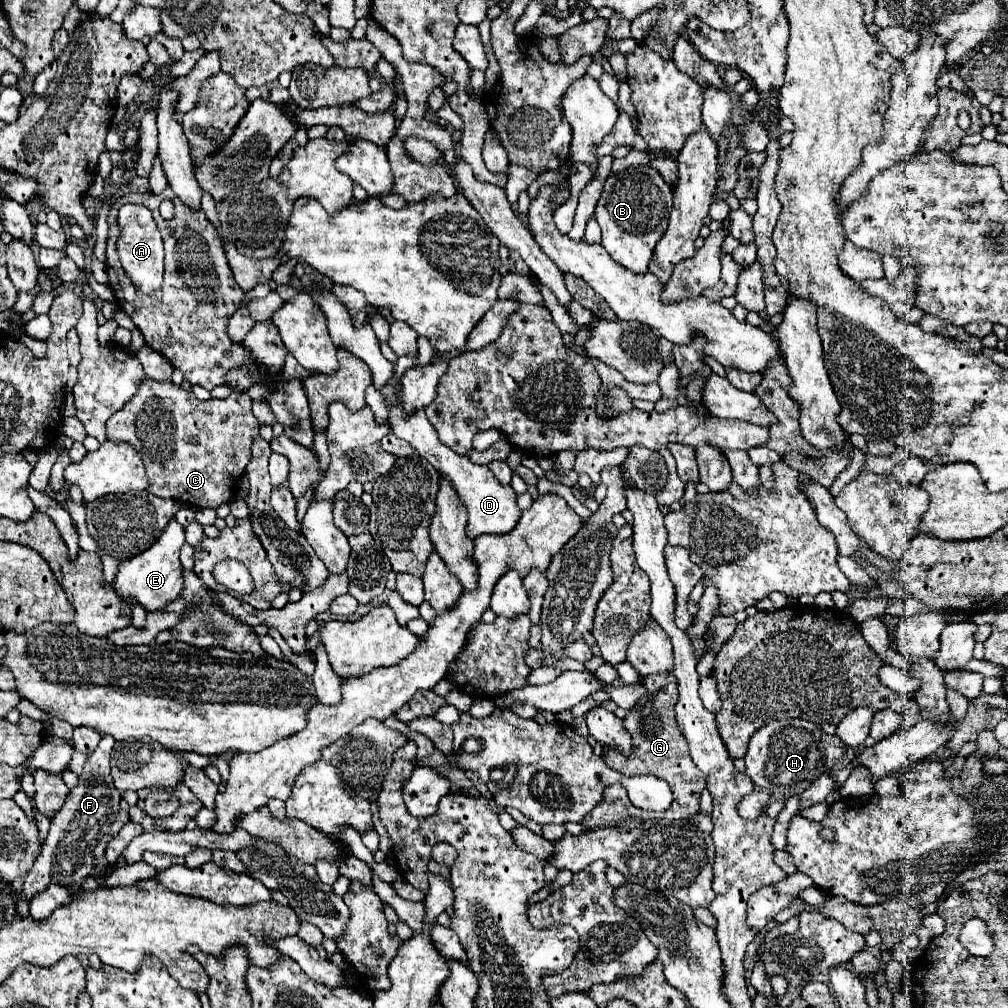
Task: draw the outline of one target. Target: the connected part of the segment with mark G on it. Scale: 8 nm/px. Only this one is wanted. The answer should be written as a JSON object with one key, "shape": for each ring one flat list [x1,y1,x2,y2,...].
{"shape":[[673,671,657,673,653,677,645,677,643,685,647,687,647,695,645,695,643,703,637,703,623,719,625,729,633,737,633,753,629,753,629,757,625,757,623,753,609,749,603,755,603,761,605,761,605,765,609,765,611,769,615,769,623,775,665,777,665,781,671,785,673,795,675,795,671,809,667,809,667,817,669,819,677,817,677,815,685,815,685,819,693,817,699,811,699,797,701,797,701,791,705,789,705,775,697,769,697,765,693,765,693,759,689,757,687,741,681,735,677,721,675,721,677,679,673,677]]}

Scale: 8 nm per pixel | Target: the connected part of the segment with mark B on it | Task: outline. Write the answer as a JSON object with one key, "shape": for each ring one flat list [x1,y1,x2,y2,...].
{"shape":[[649,165,629,167,617,175,607,177,599,205,595,209,595,219,603,231,601,245,607,249,611,259,633,273,641,275,647,273,653,249,657,241,665,235,671,205,673,205,671,187]]}

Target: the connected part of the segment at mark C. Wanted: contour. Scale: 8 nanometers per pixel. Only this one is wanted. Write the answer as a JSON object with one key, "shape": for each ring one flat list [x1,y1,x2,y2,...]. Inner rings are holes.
{"shape":[[145,377,137,393,109,417,107,421,107,439,115,443,129,443,137,449,143,459,143,465,149,475,149,491,157,497,177,499,185,505,197,509,209,507,217,509,223,503,229,503,235,495,235,485,245,473,245,467,251,457,253,437,259,433,259,421,251,411,251,397,247,393,231,393,227,399,209,399,199,401,195,395,175,385,173,381,155,381]]}

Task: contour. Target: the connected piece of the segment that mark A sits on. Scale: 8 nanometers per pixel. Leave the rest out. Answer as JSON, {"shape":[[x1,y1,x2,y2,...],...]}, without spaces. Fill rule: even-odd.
{"shape":[[125,205,121,213,123,213,119,215,121,237,117,243,117,251,121,257,123,269,141,293,151,295,157,289,161,289,161,281,163,281,163,241,161,241,159,227,153,219,153,213,143,205]]}

